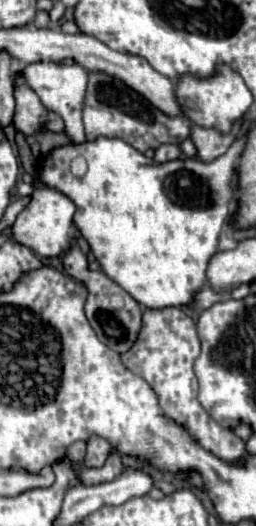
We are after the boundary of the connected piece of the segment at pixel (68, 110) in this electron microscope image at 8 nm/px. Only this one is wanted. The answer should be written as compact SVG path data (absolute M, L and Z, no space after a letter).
M30 63L18 71L24 79L26 85L40 97L42 105L48 111L58 113L64 119L66 125L66 135L70 137L70 143L80 145L84 143L84 127L82 127L82 103L84 103L84 93L86 93L86 83L88 83L88 73L84 67L78 63L74 65L62 65L62 63Z

